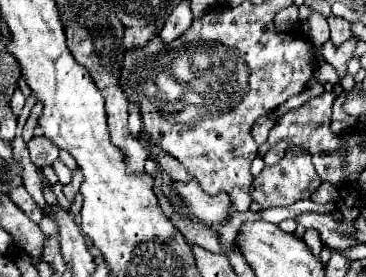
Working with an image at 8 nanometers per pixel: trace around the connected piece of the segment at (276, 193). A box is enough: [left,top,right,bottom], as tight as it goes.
[250,147,320,209]

